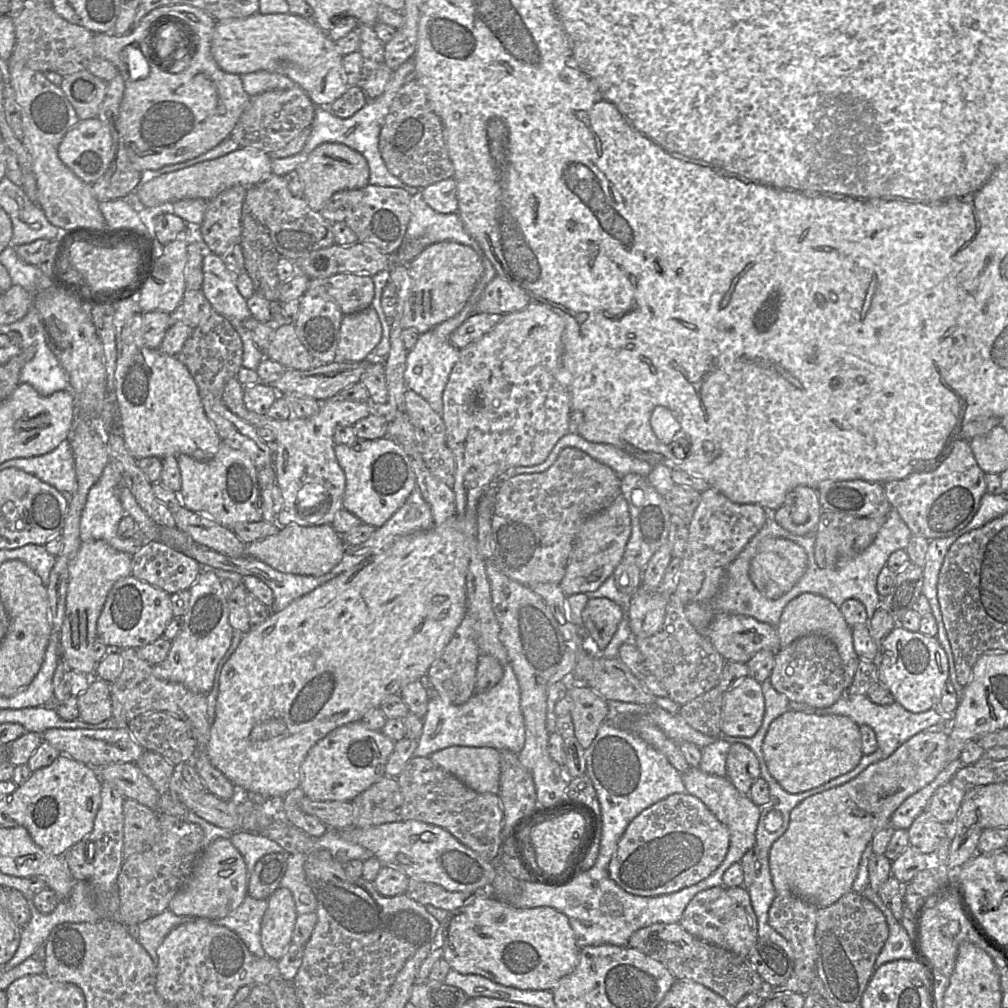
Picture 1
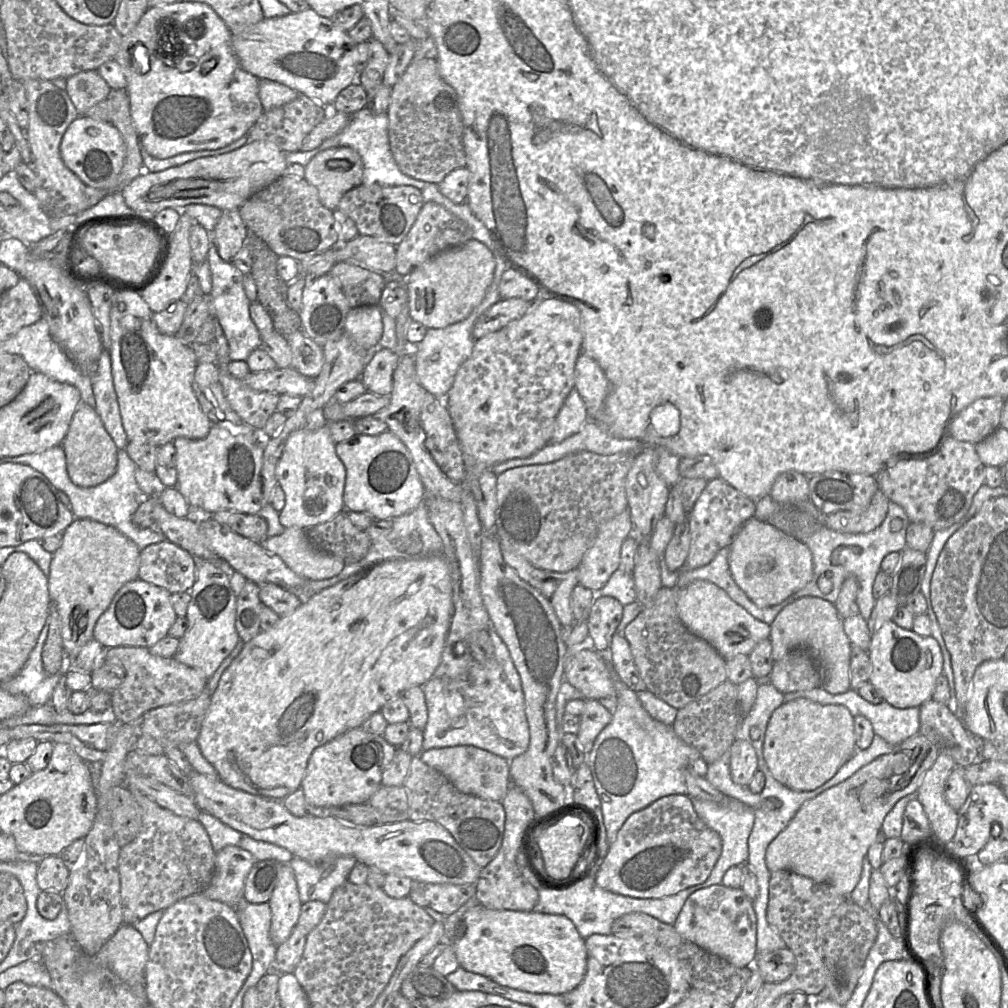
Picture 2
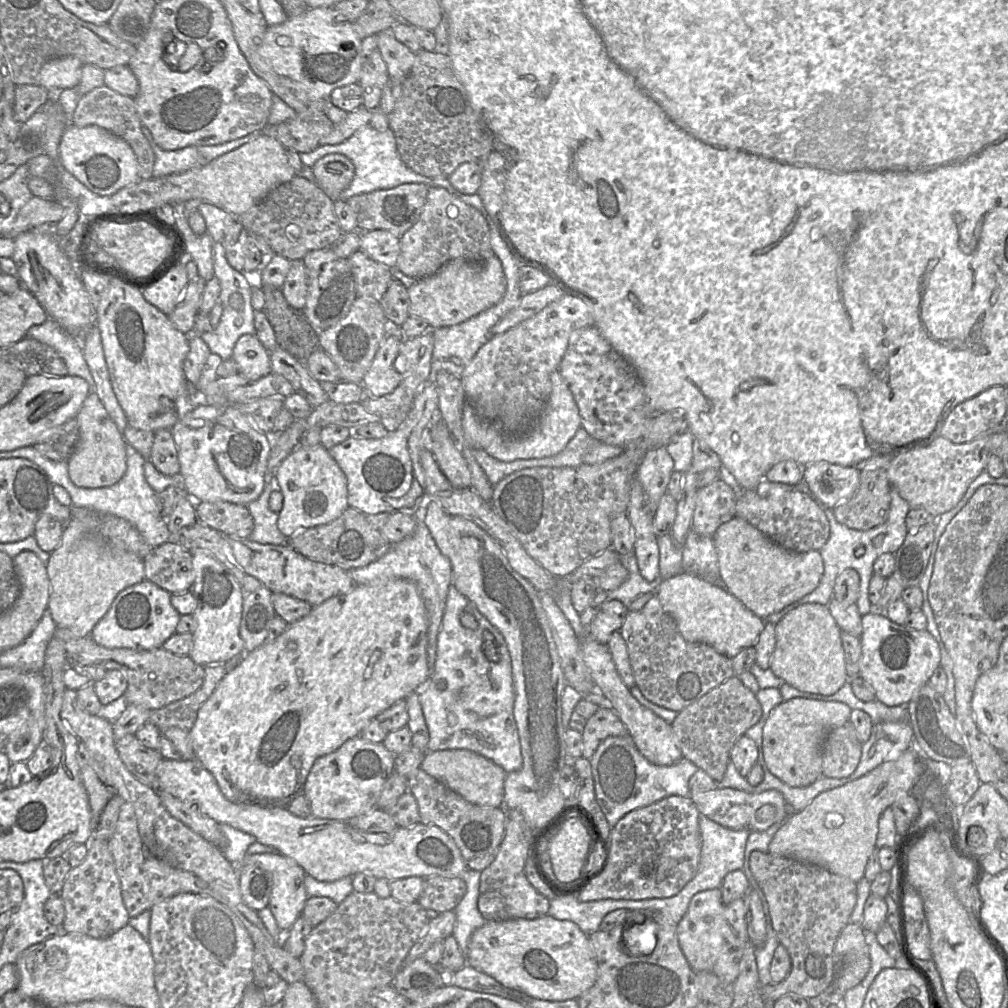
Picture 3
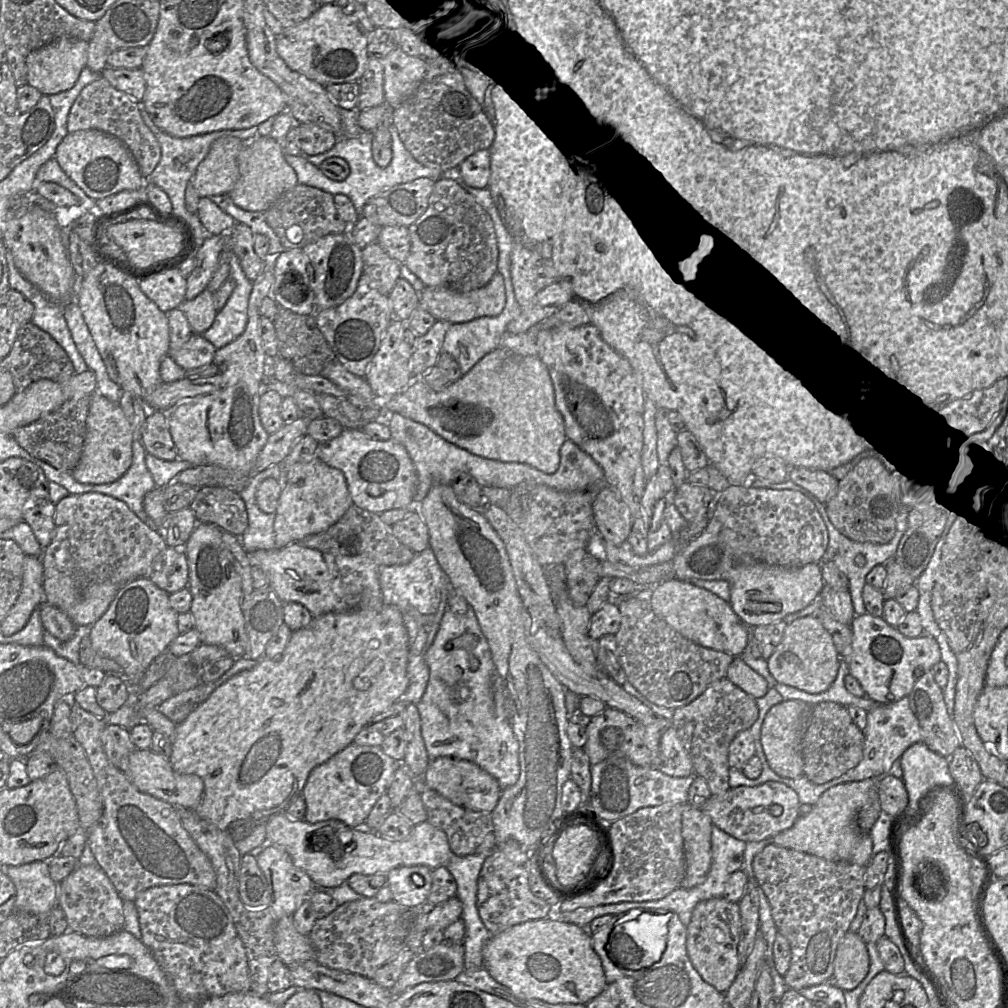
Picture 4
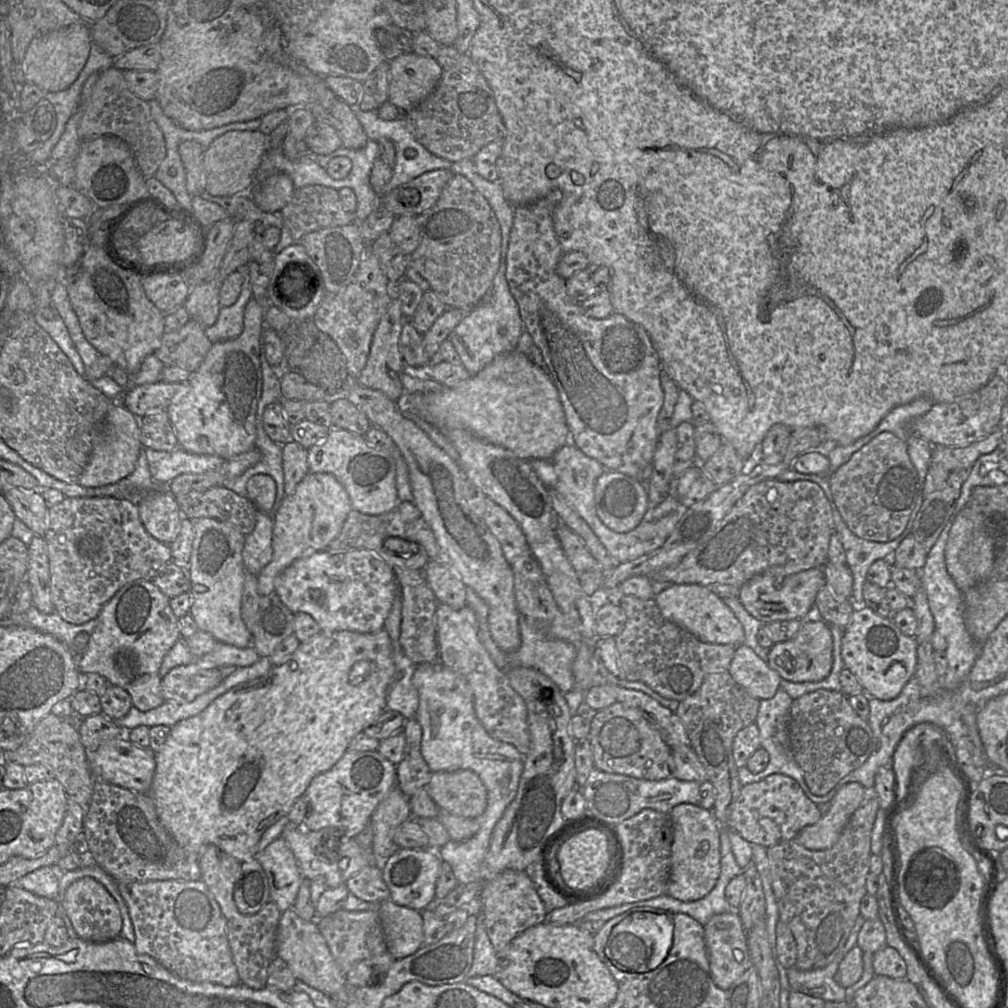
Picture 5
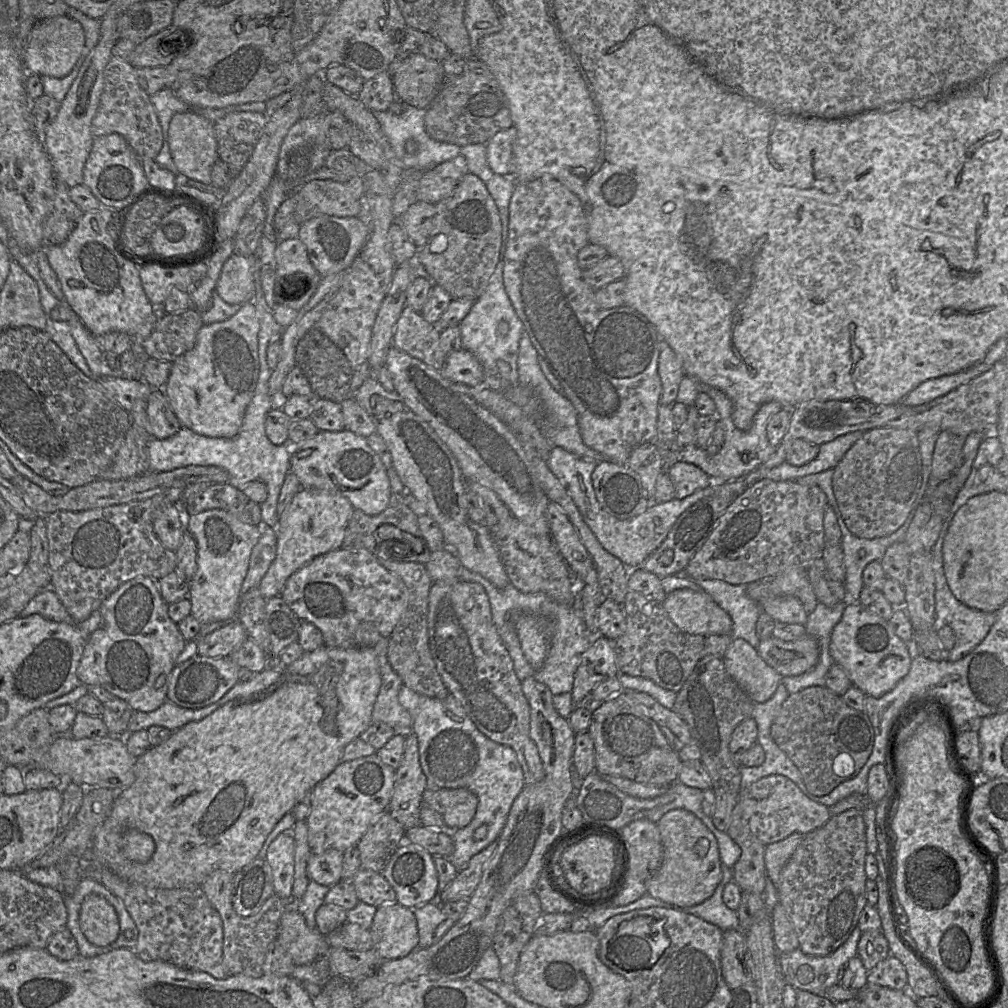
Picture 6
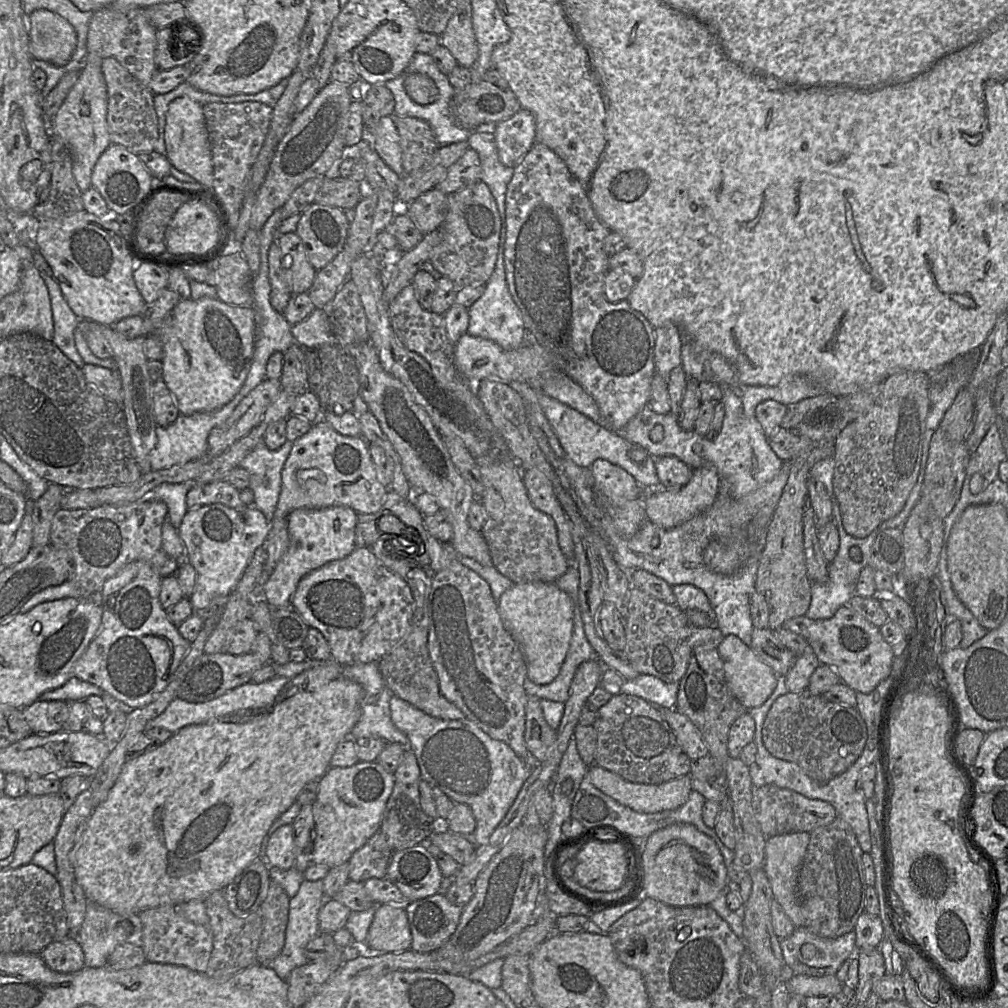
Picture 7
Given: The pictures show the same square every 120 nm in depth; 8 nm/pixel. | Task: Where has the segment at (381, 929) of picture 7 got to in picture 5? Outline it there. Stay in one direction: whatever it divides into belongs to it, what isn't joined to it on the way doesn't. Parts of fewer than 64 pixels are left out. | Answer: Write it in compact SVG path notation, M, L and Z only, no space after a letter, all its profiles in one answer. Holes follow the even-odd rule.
M392 900L382 901L379 915L386 940L387 952L394 960L400 960L416 953L424 944L423 919L421 912L400 906Z

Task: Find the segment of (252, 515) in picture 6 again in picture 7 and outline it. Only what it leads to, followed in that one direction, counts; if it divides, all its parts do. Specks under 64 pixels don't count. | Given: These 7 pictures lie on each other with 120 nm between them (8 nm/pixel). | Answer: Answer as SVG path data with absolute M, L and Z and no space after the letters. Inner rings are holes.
M225 480L208 484L193 483L186 497L188 509L220 503L237 511L248 506L240 499L240 490Z

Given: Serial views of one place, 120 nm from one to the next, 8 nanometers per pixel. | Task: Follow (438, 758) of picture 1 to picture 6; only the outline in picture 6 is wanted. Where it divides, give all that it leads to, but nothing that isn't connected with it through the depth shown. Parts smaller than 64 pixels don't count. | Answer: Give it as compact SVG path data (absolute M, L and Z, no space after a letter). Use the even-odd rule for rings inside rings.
M465 788L437 790L439 801L444 806L443 820L448 831L466 827L475 816L478 798Z

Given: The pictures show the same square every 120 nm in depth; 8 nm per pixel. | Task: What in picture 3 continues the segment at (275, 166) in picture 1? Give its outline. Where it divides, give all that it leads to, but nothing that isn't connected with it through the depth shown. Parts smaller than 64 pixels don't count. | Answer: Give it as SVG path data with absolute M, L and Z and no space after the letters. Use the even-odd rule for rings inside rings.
M369 124L359 128L351 137L340 144L318 146L312 152L300 153L299 157L304 167L298 175L314 182L311 167L322 157L333 153L345 155L351 160L355 168L353 180L340 195L340 198L344 200L355 195L392 189L407 183L424 183L430 188L431 181L434 179L414 172L403 163L397 149L395 135L390 128L380 132Z

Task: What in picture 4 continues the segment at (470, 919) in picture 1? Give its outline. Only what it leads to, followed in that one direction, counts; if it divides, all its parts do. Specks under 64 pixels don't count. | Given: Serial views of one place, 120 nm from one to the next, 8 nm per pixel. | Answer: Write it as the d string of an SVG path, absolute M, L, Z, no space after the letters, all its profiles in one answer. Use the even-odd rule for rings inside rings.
M553 918L526 921L490 937L483 949L484 968L519 998L540 999L550 1004L586 1005L606 987L602 962L592 947L591 935L589 926L581 927Z

